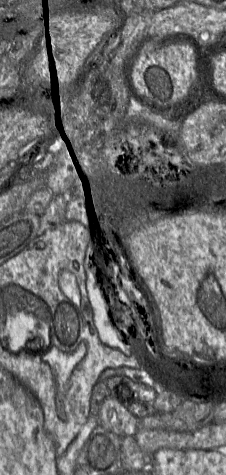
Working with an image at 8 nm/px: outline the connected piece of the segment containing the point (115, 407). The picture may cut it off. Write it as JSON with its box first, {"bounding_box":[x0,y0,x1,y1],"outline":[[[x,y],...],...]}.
{"bounding_box":[98,395,138,436],"outline":[[[111,395],[103,400],[98,421],[105,429],[119,436],[134,436],[138,430],[138,419]]]}

